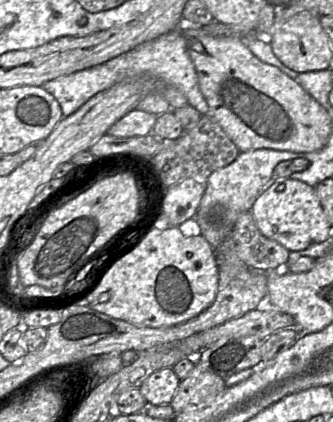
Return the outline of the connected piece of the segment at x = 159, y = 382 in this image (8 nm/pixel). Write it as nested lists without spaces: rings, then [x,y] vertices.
[[[171,367],[151,374],[140,386],[146,402],[155,406],[170,404],[179,386],[180,379]]]

